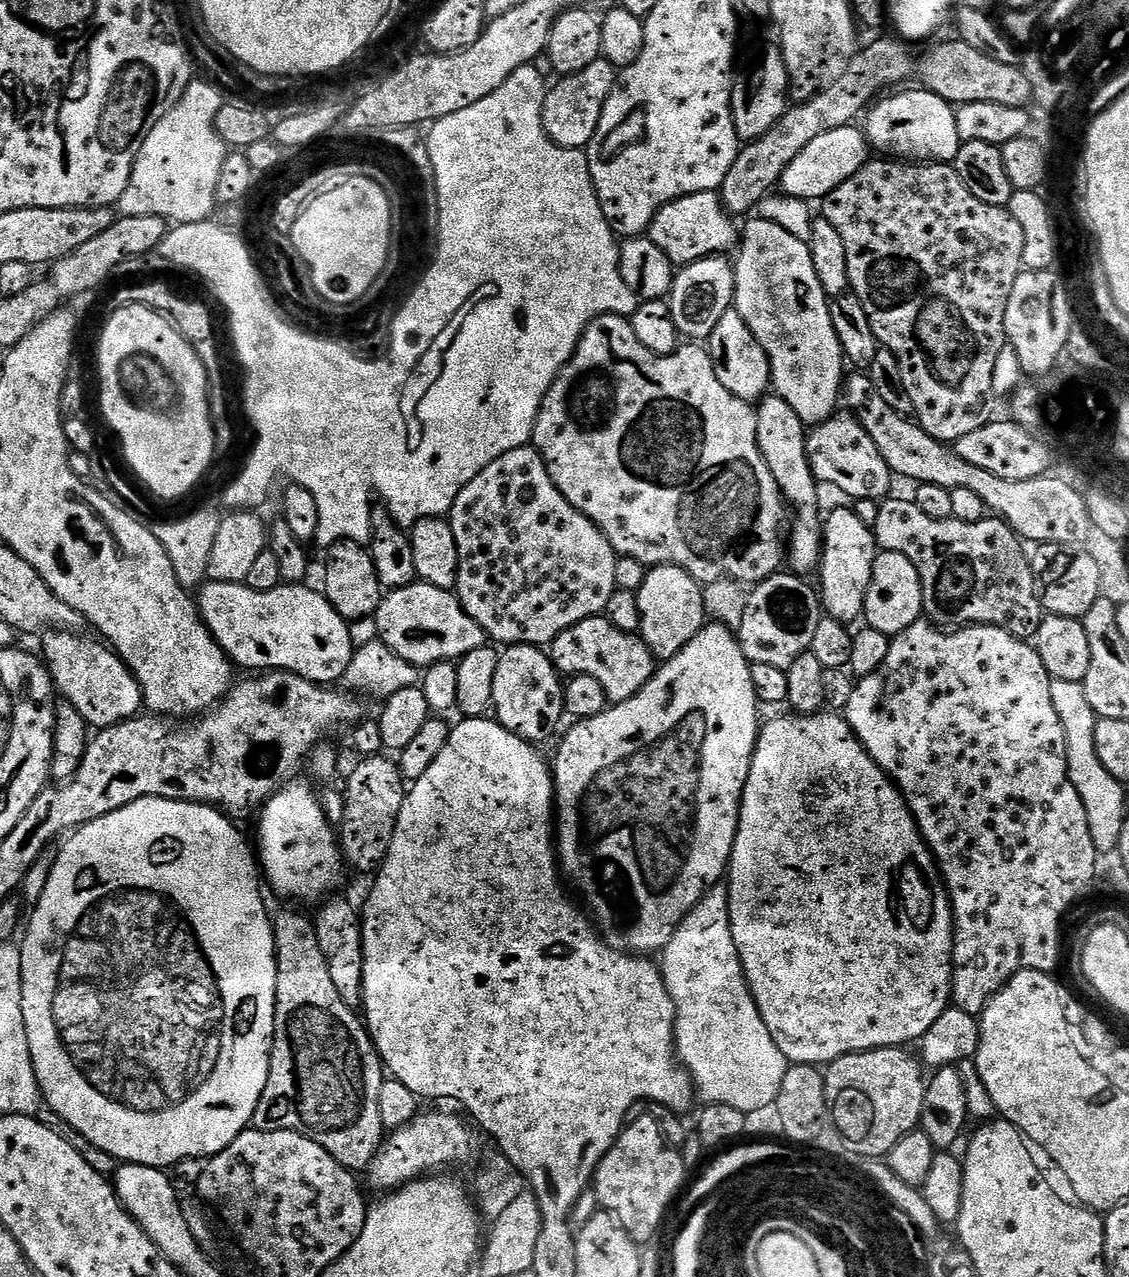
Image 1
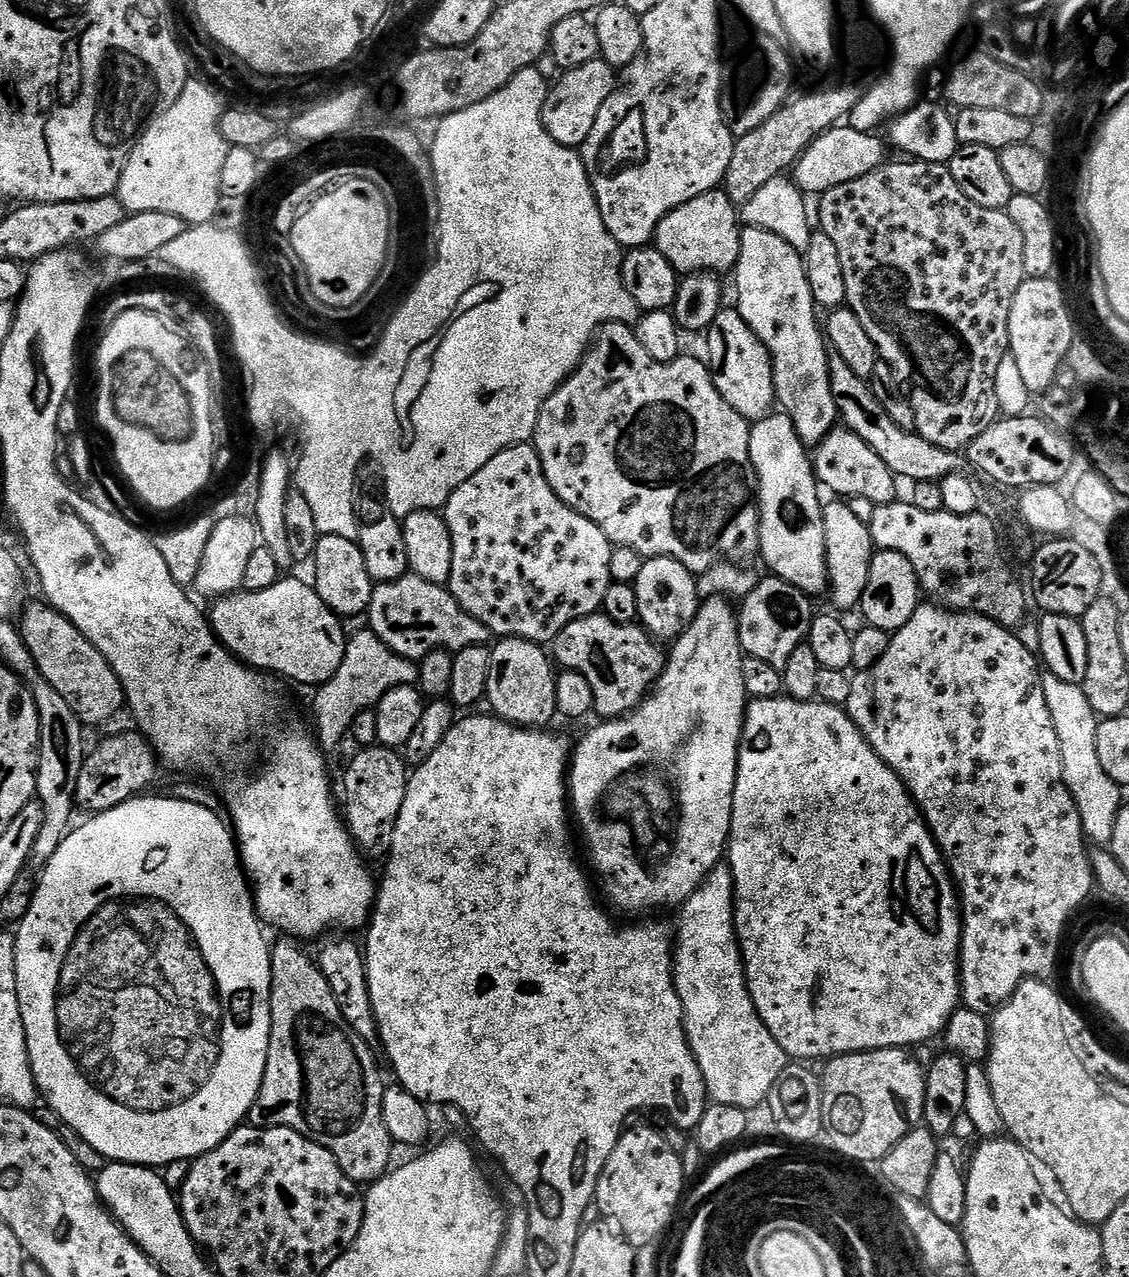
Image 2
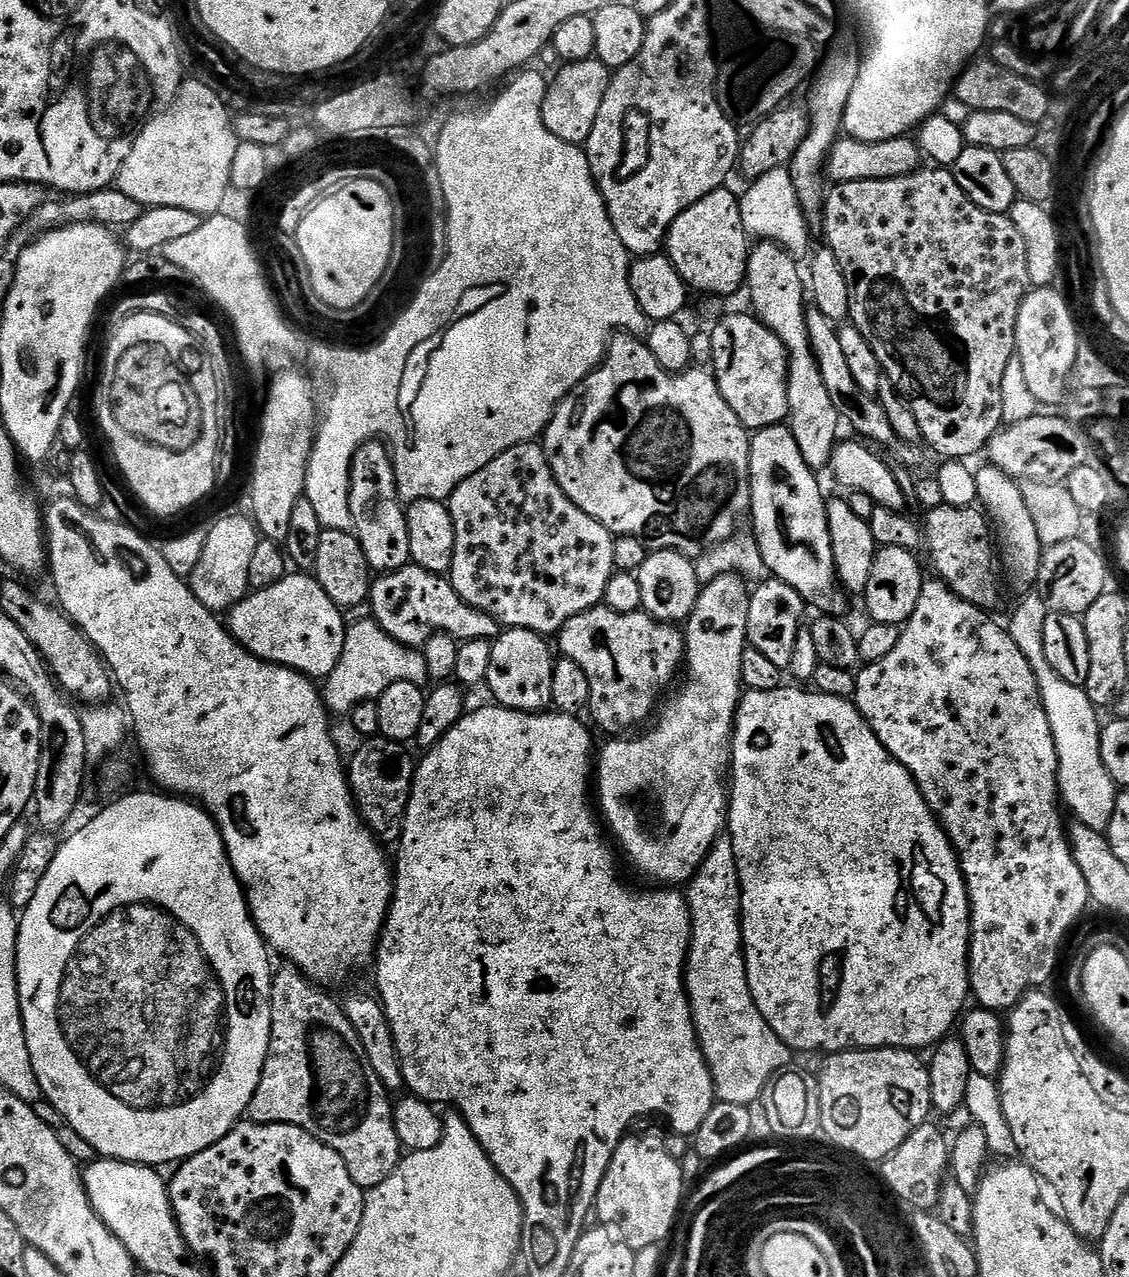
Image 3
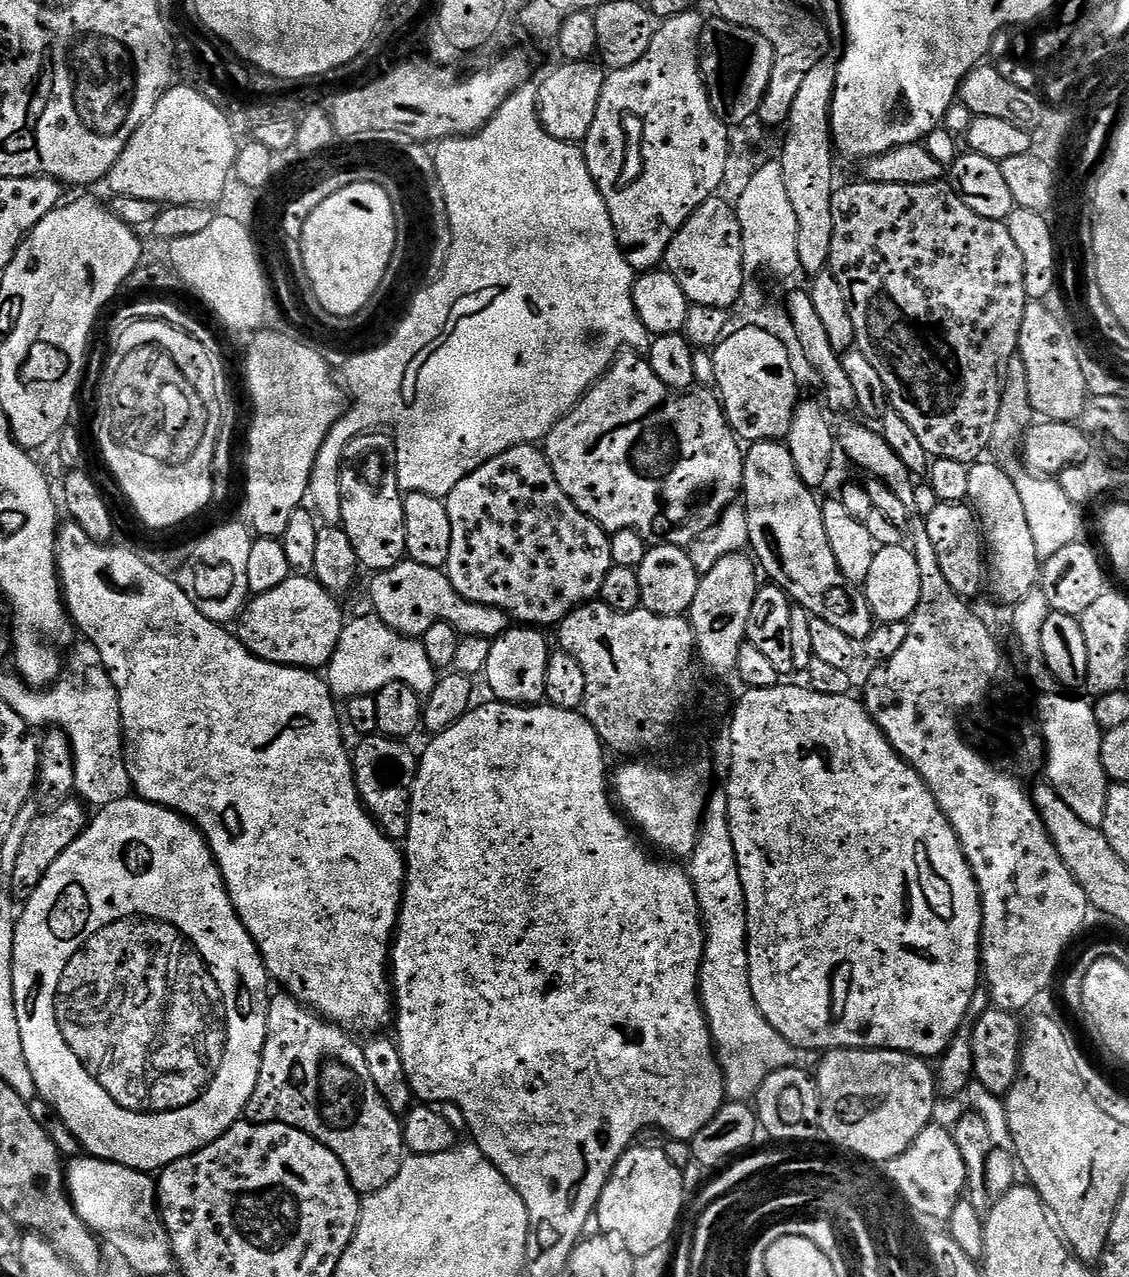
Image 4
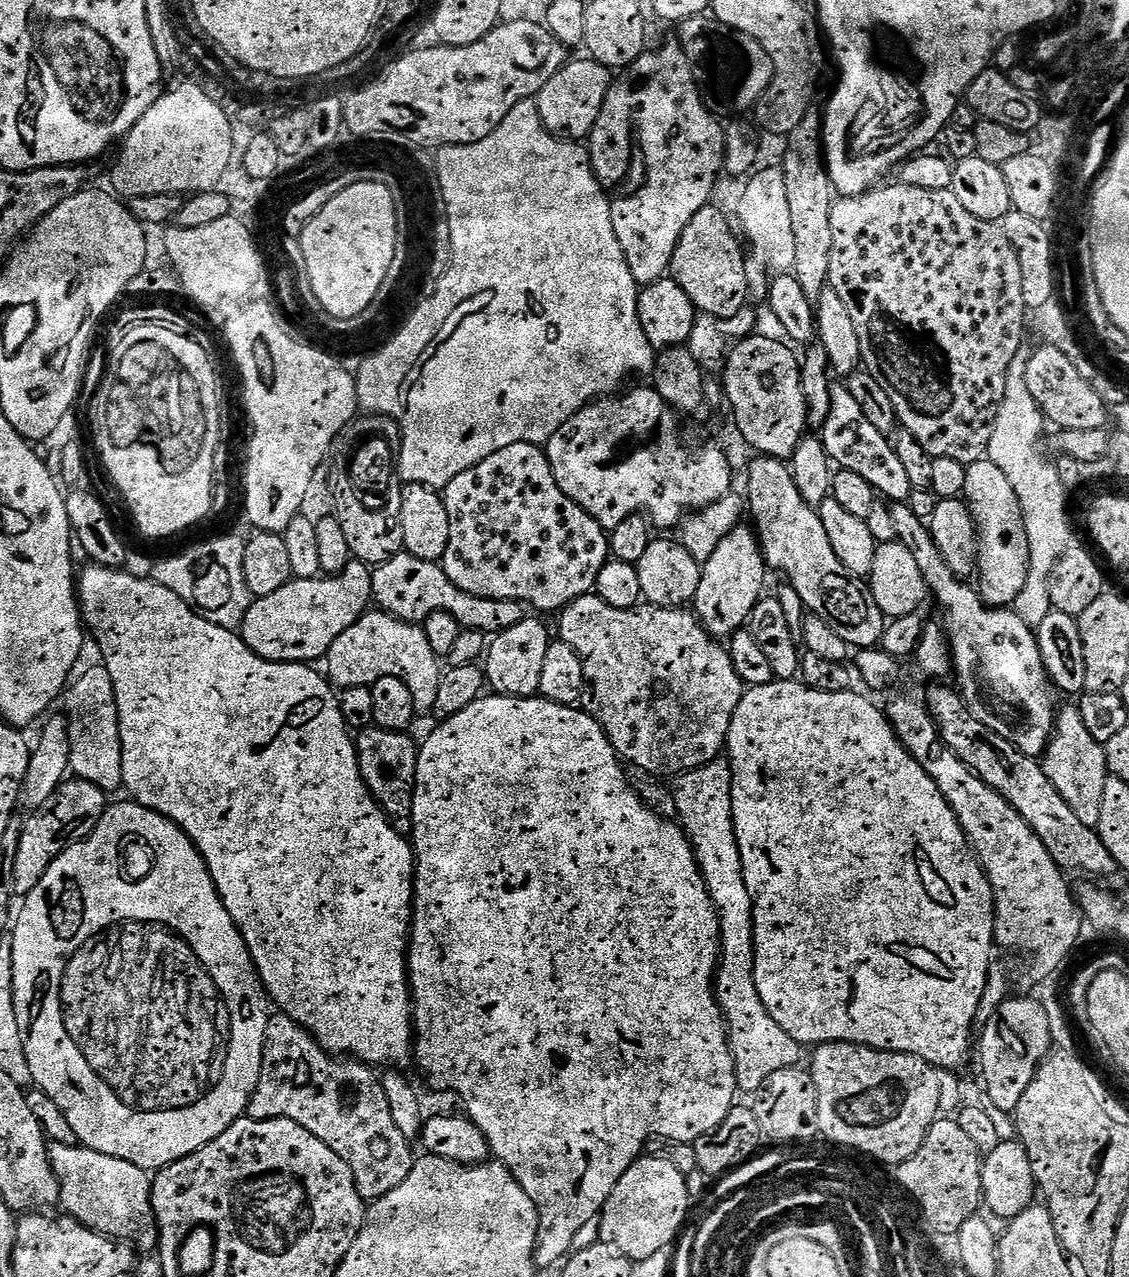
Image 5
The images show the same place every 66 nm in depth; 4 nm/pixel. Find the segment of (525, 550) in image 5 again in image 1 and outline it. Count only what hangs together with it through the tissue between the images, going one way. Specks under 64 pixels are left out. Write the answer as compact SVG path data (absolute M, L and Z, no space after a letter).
M525 446L518 450L510 450L506 454L502 454L502 458L490 462L490 466L486 466L486 470L482 470L482 474L475 476L458 494L450 513L450 523L454 530L454 542L458 542L458 578L454 589L455 594L460 600L460 605L466 610L466 614L470 614L470 618L474 618L474 622L478 622L478 626L482 626L484 635L489 641L497 640L497 642L492 641L497 645L551 645L552 641L558 638L558 634L570 630L570 626L583 620L589 620L592 616L601 615L612 595L618 591L614 582L614 566L618 553L610 546L608 539L601 534L600 527L594 522L590 522L590 518L582 515L558 491L556 483L550 478L548 468L544 465L543 458L535 447Z

